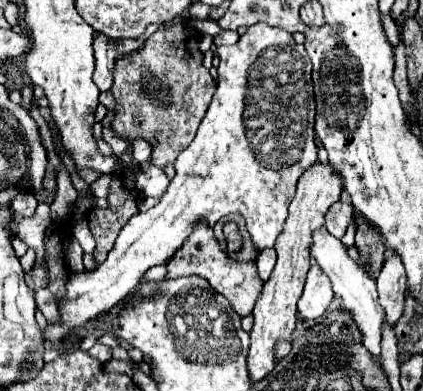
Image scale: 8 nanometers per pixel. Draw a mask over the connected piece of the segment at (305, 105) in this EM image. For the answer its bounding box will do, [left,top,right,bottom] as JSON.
[43,22,317,342]

